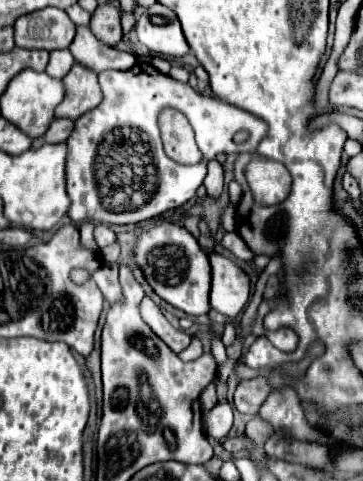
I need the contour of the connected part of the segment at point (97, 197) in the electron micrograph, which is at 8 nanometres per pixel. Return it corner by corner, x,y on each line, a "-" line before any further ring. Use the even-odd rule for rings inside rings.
138,62
124,72
104,70
98,74
98,80
102,102
74,122
74,134
66,142
66,190
72,202
68,218
74,224
86,220
94,224
136,224
178,208
196,194
206,176
206,162
184,166
166,156
156,124
158,112
166,106
188,116
206,160
218,154
254,152
268,130
266,122
254,118
254,114
242,112
220,98
202,96
190,84
176,82
148,62
-
238,130
250,132
250,138
240,146
232,140

